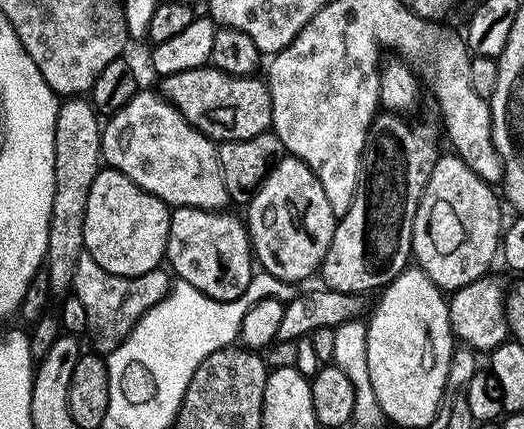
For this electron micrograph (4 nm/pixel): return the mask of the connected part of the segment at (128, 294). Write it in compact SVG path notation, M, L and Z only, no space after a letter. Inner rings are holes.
M82 254L75 266L71 292L87 309L87 336L93 339L92 347L98 353L108 354L129 337L129 331L140 322L143 314L147 314L147 310L165 299L170 287L171 276L164 267L151 270L142 276L116 276L103 270L103 266L95 262L95 258Z

